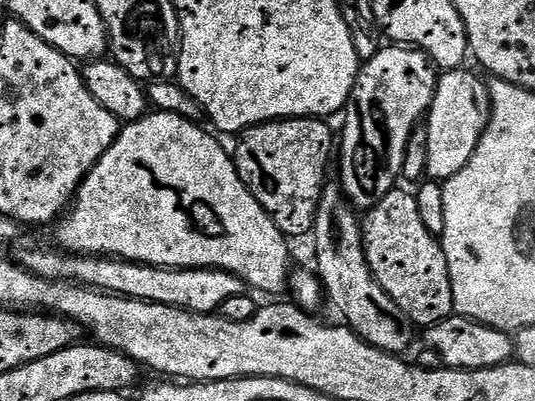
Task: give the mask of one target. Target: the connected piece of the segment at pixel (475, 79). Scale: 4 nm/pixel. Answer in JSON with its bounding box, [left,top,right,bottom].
[424,70,490,181]

